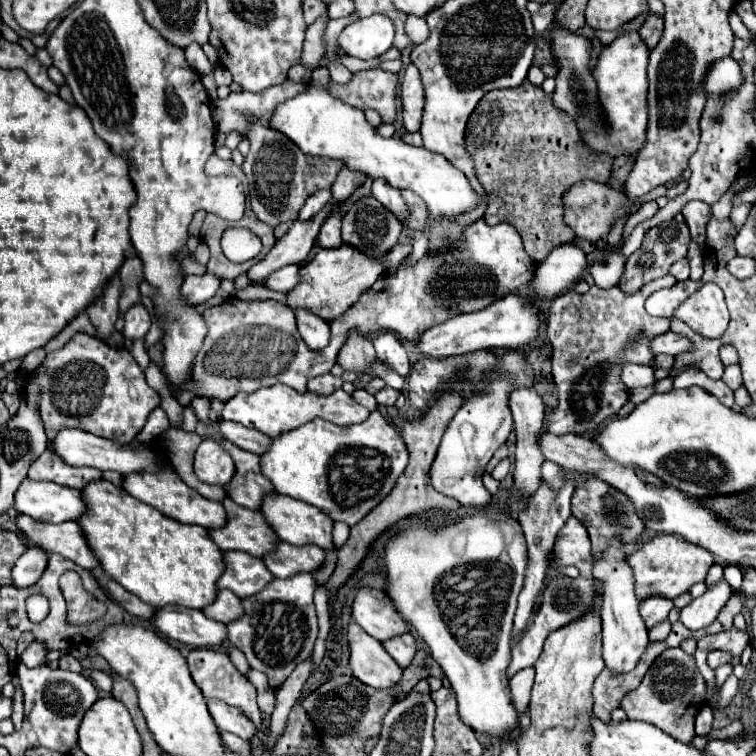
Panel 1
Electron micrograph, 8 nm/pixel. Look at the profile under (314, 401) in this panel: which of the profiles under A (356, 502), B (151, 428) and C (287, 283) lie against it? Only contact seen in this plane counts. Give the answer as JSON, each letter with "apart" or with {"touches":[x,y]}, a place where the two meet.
{"A":{"touches":[324,420]},"B":"apart","C":"apart"}

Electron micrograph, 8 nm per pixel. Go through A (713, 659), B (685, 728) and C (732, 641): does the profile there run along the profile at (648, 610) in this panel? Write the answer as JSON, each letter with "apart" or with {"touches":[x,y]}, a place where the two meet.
{"A":"apart","B":"apart","C":"apart"}

